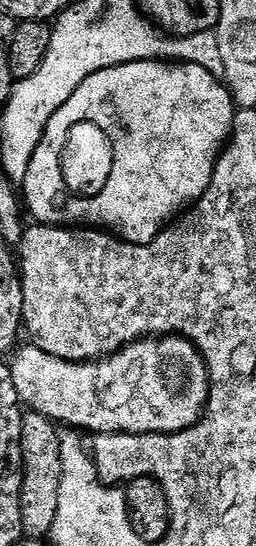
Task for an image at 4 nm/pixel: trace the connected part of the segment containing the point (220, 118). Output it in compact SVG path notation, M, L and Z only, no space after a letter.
M168 60L156 62L128 62L122 66L112 66L106 70L95 72L75 88L75 92L51 116L51 120L45 129L43 140L39 148L35 148L35 156L31 156L31 168L27 168L27 176L23 183L23 202L34 214L38 223L46 226L60 226L62 228L100 228L121 239L122 242L130 242L136 246L151 244L151 240L158 238L182 212L188 211L204 194L211 184L213 173L217 167L217 159L221 157L221 151L225 149L233 132L233 115L235 107L233 98L229 94L229 88L222 79L217 78L207 68L199 68L199 64L190 62L172 63Z

